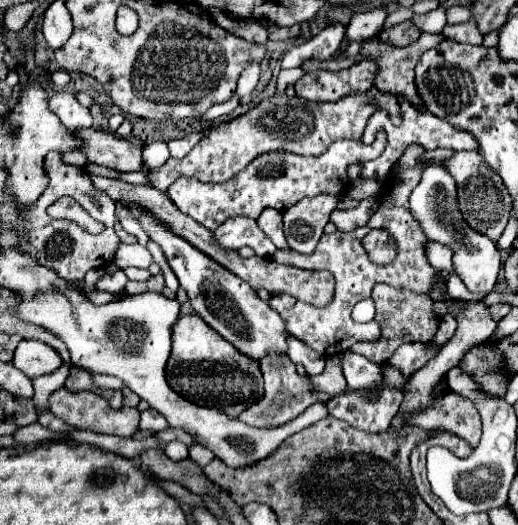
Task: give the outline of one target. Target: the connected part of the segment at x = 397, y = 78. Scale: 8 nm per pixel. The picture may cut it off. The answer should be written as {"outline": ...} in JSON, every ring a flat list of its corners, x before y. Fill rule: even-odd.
{"outline":[[422,34,420,40,416,40,414,44,406,46,406,48,390,46,390,44,384,44,384,42,376,40,376,38,374,38,374,40,366,40,364,46,362,46,362,52,376,56,374,60,378,62,379,66,378,76,374,82,376,88,378,88,380,92,392,94,394,98,404,98,404,100,408,100,414,108,420,108,420,110,422,110,424,104,422,104,422,98,420,98,418,88,416,88,416,82,414,82,414,68,416,68,420,56,424,54,424,50,428,50,428,48,434,46,434,44,438,44,442,38,444,38,442,34]]}

